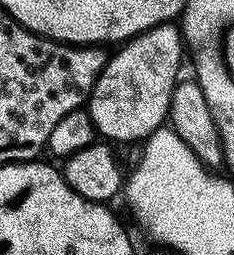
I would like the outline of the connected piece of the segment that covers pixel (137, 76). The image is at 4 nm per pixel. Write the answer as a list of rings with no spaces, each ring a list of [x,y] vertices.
[[[174,23],[162,24],[135,40],[129,40],[118,49],[116,56],[108,59],[105,70],[91,92],[89,111],[96,133],[112,145],[139,144],[151,139],[151,135],[168,123],[175,87],[181,83],[179,71],[183,68],[185,41],[182,31]]]

